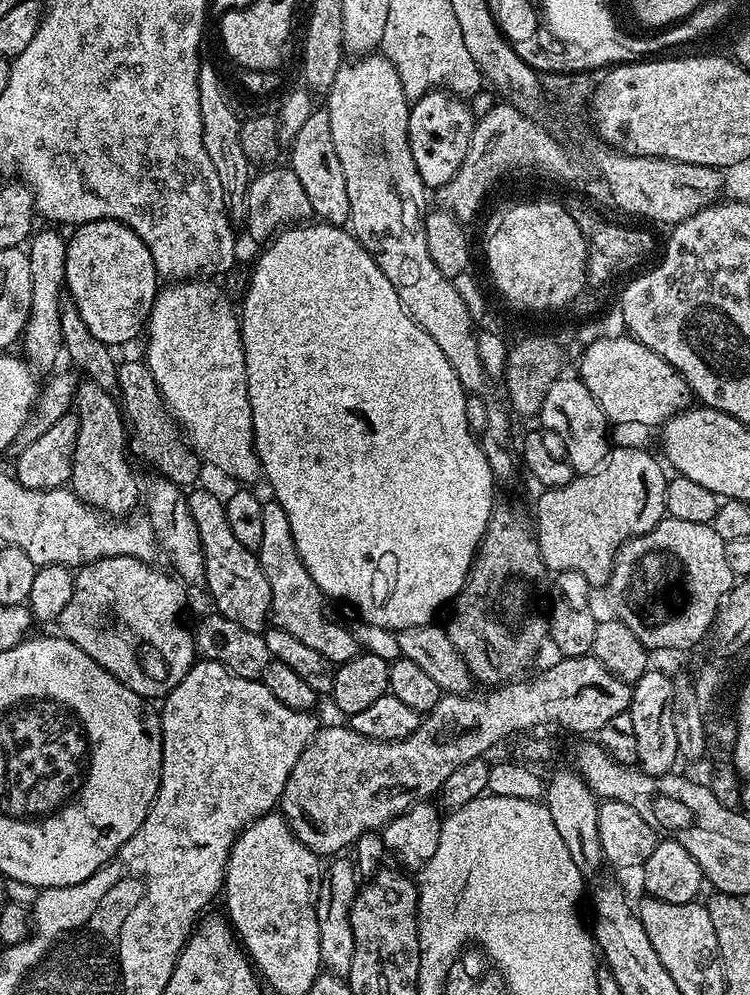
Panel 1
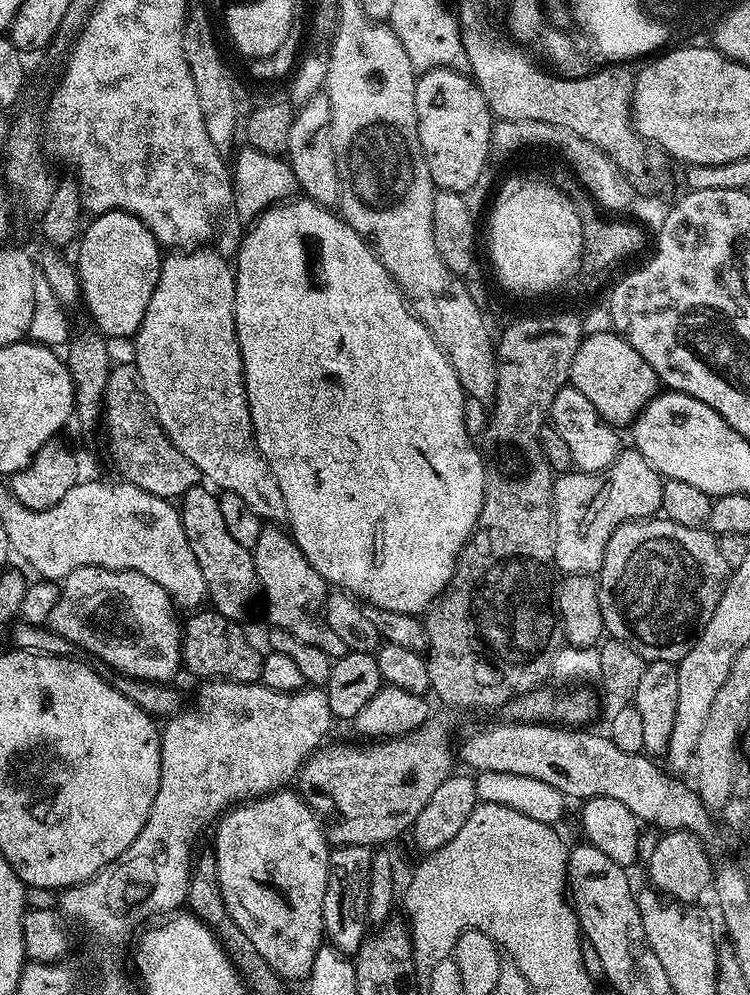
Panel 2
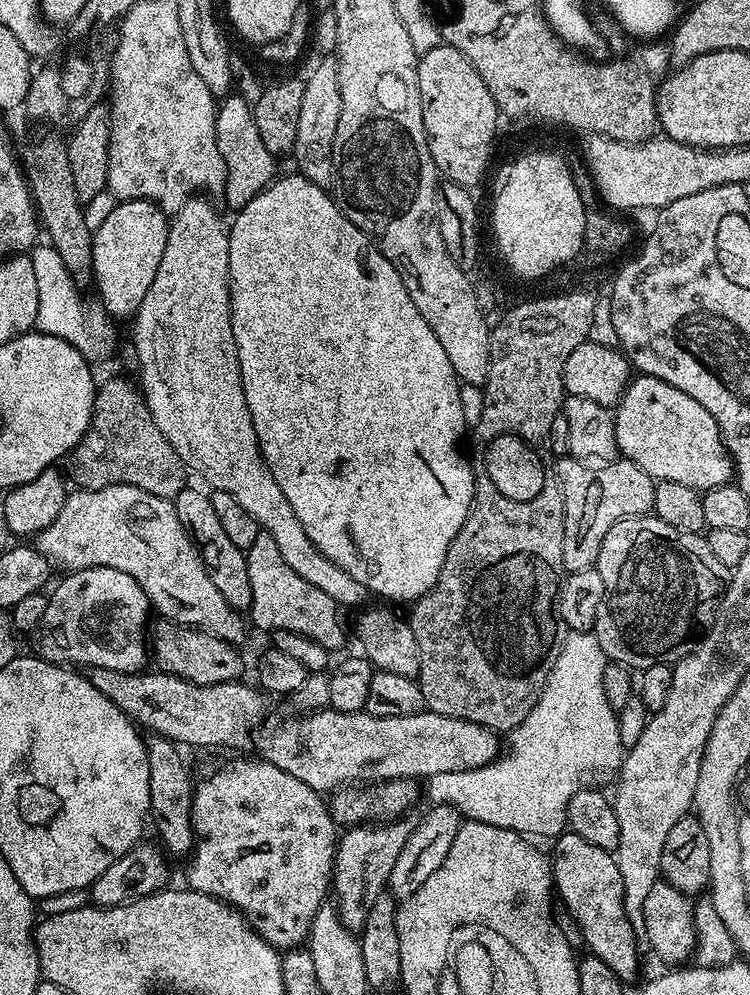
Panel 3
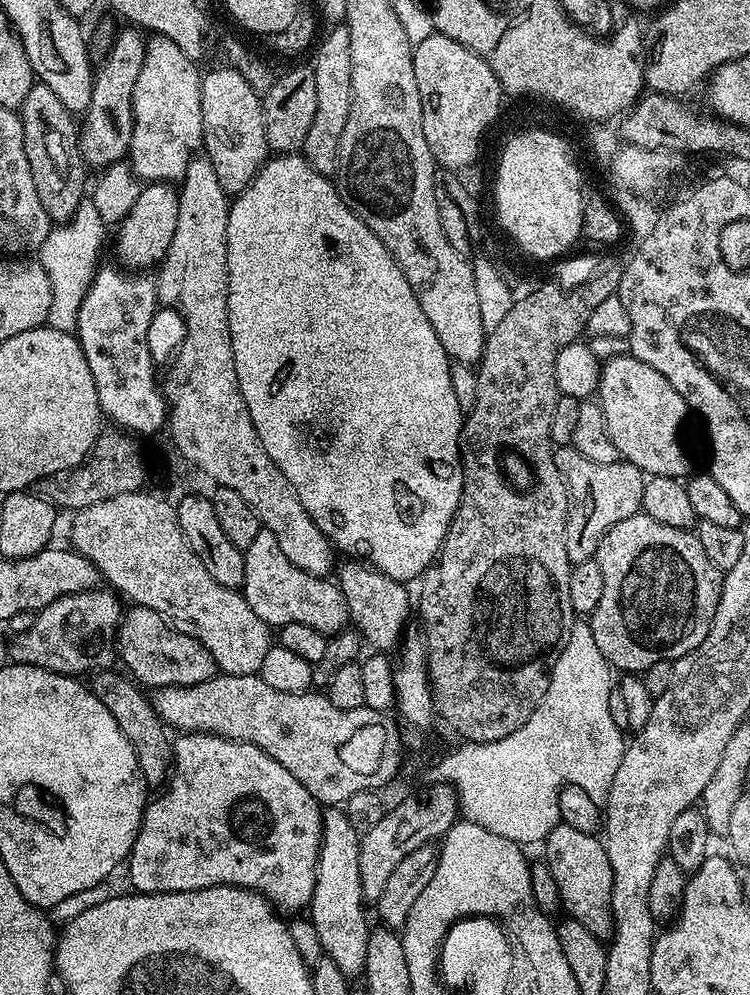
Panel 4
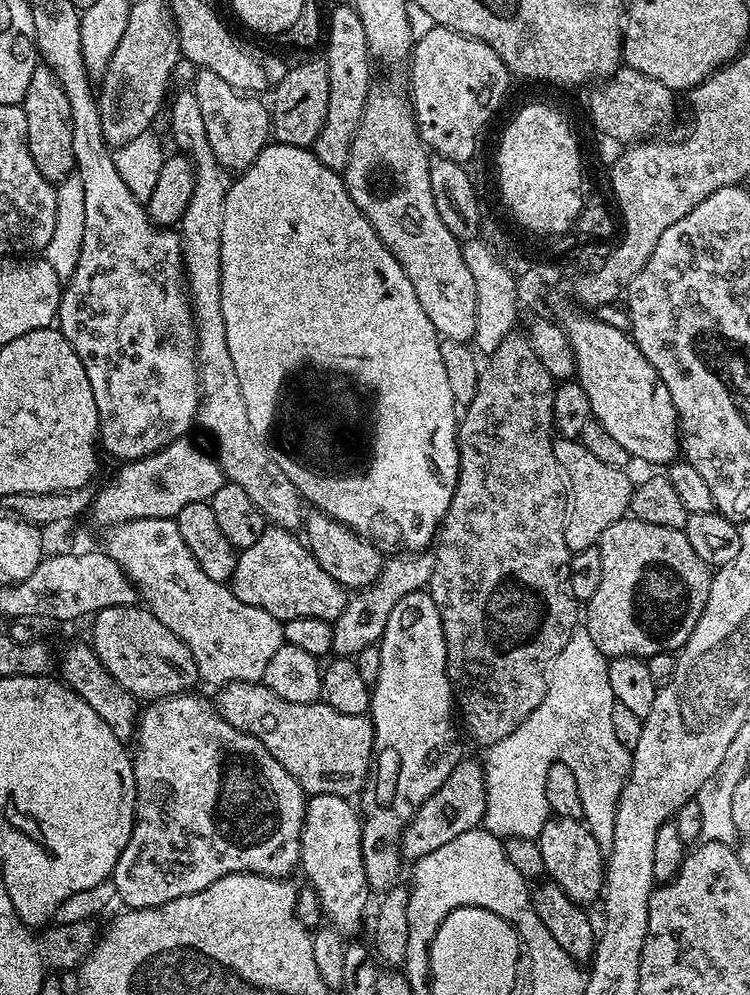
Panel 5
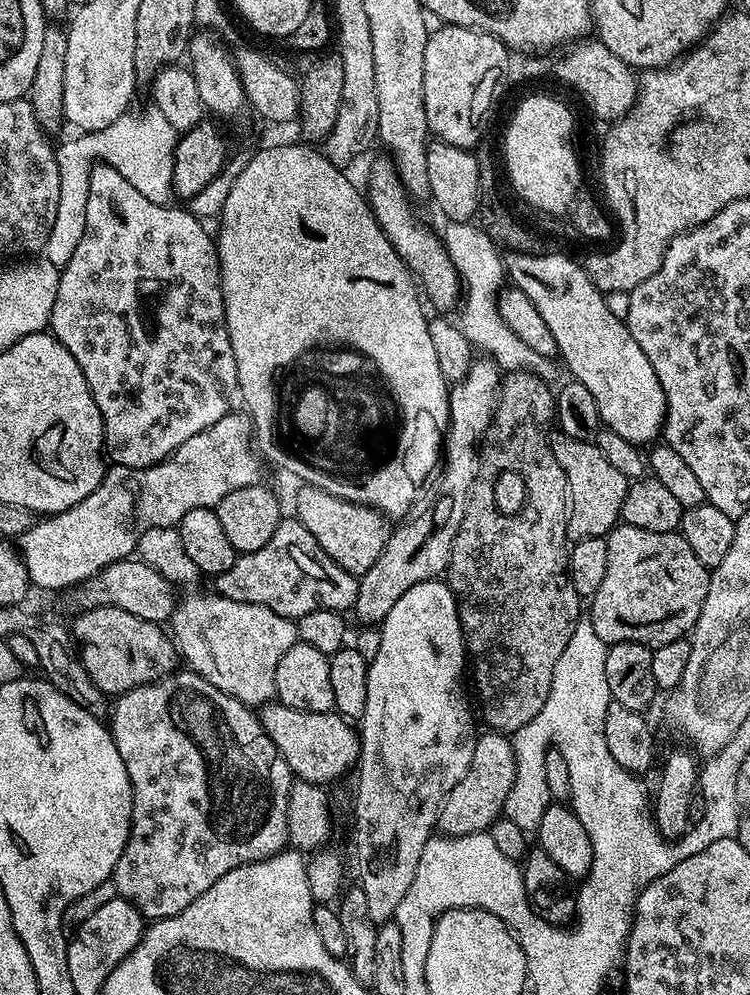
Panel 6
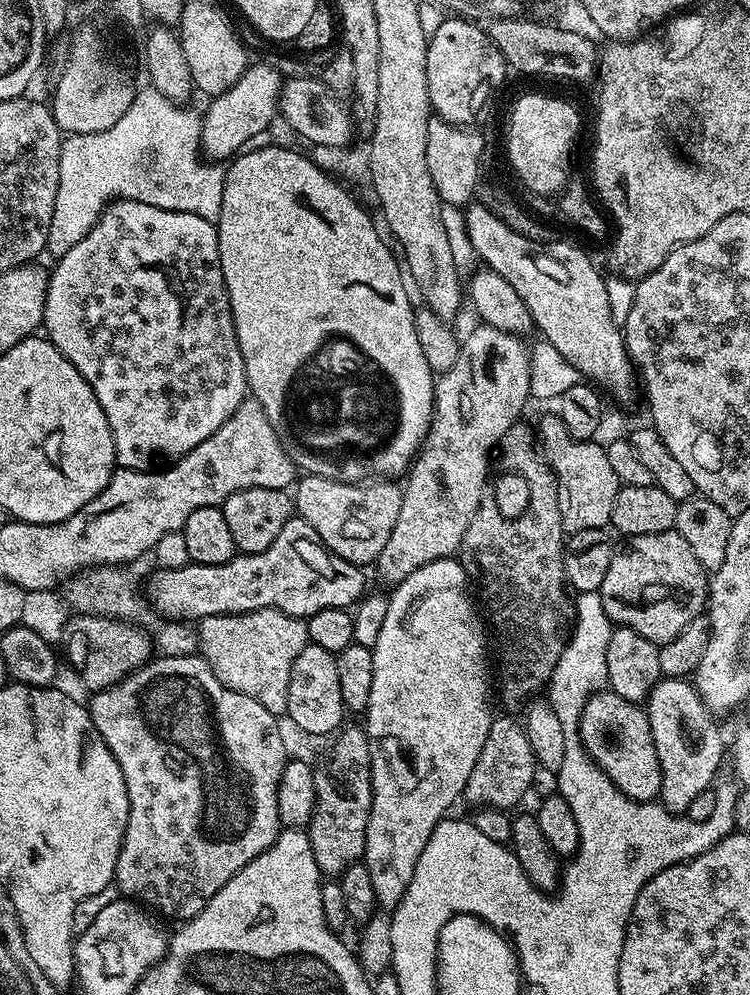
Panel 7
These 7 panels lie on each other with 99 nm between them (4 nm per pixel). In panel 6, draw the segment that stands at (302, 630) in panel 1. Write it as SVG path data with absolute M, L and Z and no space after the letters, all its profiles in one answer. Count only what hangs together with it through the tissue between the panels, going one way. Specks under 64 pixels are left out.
M284 518L281 519L278 530L274 530L270 542L266 542L266 546L262 546L262 550L237 555L234 566L230 566L230 570L215 577L214 584L216 584L214 585L215 591L219 595L230 598L234 602L266 606L270 610L274 610L274 614L298 618L302 614L310 614L310 610L334 610L344 614L347 613L347 608L348 611L355 609L360 581L346 570L342 570L342 566L338 566L338 562L334 562L328 557L326 550L322 550L322 546L318 546L314 534L310 534L310 530L306 530L306 526L302 526L300 520Z

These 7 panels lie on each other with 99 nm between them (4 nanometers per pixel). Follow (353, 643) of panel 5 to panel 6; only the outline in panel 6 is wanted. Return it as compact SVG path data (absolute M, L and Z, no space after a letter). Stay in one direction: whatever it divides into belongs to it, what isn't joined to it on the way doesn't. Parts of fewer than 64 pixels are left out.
M473 359L466 378L455 381L448 394L448 431L442 445L442 471L439 473L440 481L436 484L436 501L429 506L428 512L422 513L421 516L413 515L411 518L405 519L401 523L405 523L401 528L393 527L382 554L378 554L378 562L374 562L374 566L370 566L370 570L366 570L366 574L359 577L360 585L358 586L354 615L361 620L359 622L361 625L379 626L383 624L386 614L390 614L390 610L394 610L394 602L398 602L398 598L402 598L402 594L406 594L406 590L410 590L410 586L414 586L418 582L435 580L447 573L454 538L462 526L462 518L467 508L469 495L478 476L478 445L485 430L490 426L492 415L496 409L496 398L500 395L501 369L491 359L481 359Z

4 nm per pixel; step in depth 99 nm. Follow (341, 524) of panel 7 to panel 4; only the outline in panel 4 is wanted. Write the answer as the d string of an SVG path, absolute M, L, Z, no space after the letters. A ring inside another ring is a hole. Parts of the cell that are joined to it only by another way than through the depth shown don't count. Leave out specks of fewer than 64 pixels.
M348 558L339 565L338 583L342 594L348 600L348 618L355 631L362 637L363 643L369 649L380 654L388 654L401 643L405 635L404 623L408 620L408 611L413 611L414 604L408 601L408 592L401 581L382 574L371 564ZM345 563L345 564L344 564ZM344 564L344 565L343 565ZM356 624L356 625L355 625Z

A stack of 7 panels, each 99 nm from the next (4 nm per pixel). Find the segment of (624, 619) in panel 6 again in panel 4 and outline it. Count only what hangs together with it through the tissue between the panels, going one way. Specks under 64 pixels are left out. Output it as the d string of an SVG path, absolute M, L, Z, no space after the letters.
M637 514L618 522L600 539L594 559L602 566L602 599L590 623L594 642L613 669L642 674L654 662L674 662L690 654L706 638L724 577L689 529L662 526Z

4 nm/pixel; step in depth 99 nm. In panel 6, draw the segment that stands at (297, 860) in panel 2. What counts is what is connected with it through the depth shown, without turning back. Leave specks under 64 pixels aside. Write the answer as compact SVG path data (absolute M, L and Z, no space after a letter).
M177 670L153 684L143 684L115 697L110 708L110 731L114 746L118 746L118 754L122 754L122 762L126 762L126 774L132 787L132 829L114 873L116 891L123 899L130 901L140 911L141 916L153 921L178 914L186 910L186 906L194 902L194 898L210 890L210 886L214 886L214 882L218 882L222 874L243 864L252 864L255 860L269 860L274 853L285 851L288 844L286 806L294 777L280 757L276 743L268 737L260 724L259 715L249 705L218 690L218 686L210 686L210 682L206 682L206 678L202 678L197 672Z

